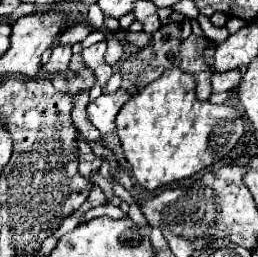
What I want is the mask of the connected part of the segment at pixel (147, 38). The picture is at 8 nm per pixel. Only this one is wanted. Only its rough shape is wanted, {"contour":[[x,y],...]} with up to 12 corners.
{"contour":[[126,33],[124,41],[138,49],[152,43],[152,35]]}

